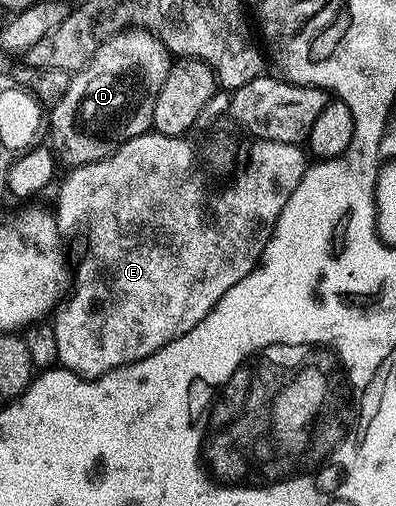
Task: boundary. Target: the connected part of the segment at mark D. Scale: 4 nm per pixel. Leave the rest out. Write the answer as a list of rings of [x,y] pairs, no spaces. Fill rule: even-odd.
[[[126,30],[113,36],[95,50],[89,63],[79,72],[72,73],[67,94],[63,94],[60,102],[52,105],[47,116],[47,132],[53,139],[51,151],[58,161],[69,164],[70,169],[78,168],[91,162],[99,162],[112,156],[113,151],[123,142],[135,138],[139,134],[150,131],[155,110],[155,98],[167,82],[167,74],[171,67],[171,54],[151,32],[144,30]]]

